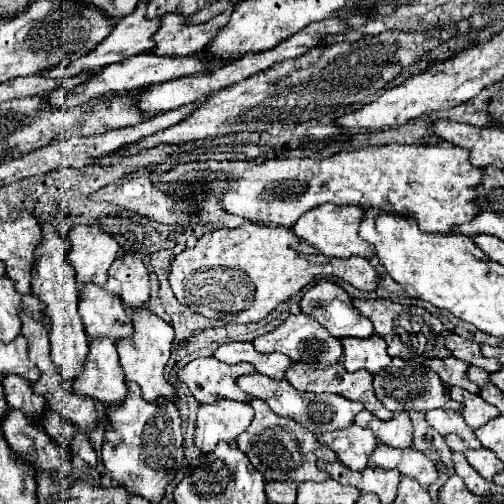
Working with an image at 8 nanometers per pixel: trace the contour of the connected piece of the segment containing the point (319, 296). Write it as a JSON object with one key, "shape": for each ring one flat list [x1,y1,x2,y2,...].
{"shape":[[318,280,308,288,300,300,300,310,314,316,336,338,368,338,374,332,372,322,358,314,352,298,334,280]]}

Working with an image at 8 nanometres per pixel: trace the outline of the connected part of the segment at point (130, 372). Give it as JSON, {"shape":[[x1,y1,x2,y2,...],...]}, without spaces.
{"shape":[[142,306,140,310,132,312,132,324,134,324,132,338,120,338,120,342,116,342,116,348,120,354,120,366,126,374,126,380,136,382,142,388,144,398,150,402,158,400,158,398,176,400,174,388,168,384,168,380,162,374,162,370,170,358,174,328,170,324,166,324,162,318,158,318,156,314,152,314,152,310,148,306]]}

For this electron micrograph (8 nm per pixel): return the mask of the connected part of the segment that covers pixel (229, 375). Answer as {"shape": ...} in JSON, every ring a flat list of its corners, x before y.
{"shape":[[214,356,210,358,196,358,188,362,180,372,178,378,190,388,192,396,206,404,212,402,216,396,232,398,232,400,250,400,248,394,244,394,236,378,242,374,254,372,254,366,248,362,238,364,222,364]]}

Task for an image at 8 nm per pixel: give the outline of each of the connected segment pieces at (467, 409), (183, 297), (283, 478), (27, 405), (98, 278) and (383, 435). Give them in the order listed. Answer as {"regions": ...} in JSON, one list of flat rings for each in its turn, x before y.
{"regions":[[[452,388,452,390,450,390,450,396,452,396,454,400,458,400,458,402,464,404,462,416,464,416,464,420,468,422,468,426,470,426,472,430,484,426,490,418,494,418,494,416,500,414,496,406,484,402,478,394,464,392,462,388]],[[244,224,238,228,212,230,204,234,194,248,186,248,172,260,168,280,174,296,194,312,238,324,266,318,280,302,320,276,338,276,364,292,376,288,378,272,368,260,360,256,326,260,322,256,322,262,316,262,312,256,292,250,290,246,296,242,296,234,284,226]],[[252,398,252,408,254,408,254,420,248,426,246,432,242,432,236,438,238,448,250,458,252,466,266,478,266,480,280,480,280,482,322,482,328,480,330,476,318,468,318,460,322,462,334,462,336,454,318,442,318,438,310,432,304,430,298,422,292,418,282,418,274,414,264,400]],[[6,374,2,384,6,394,6,404,22,410,28,418,36,418,36,422,40,422,46,402,40,394,32,390,32,382,26,382,24,378,16,374]],[[78,224,70,230,70,262,76,270,76,282,94,282,104,286,108,268,120,250,116,238,98,224]],[[362,410,360,414,356,414,354,424,362,428,370,428,376,434,378,442,386,446,394,446,394,448,412,446,412,422,404,412,396,414,392,420,380,420,372,412]]]}

